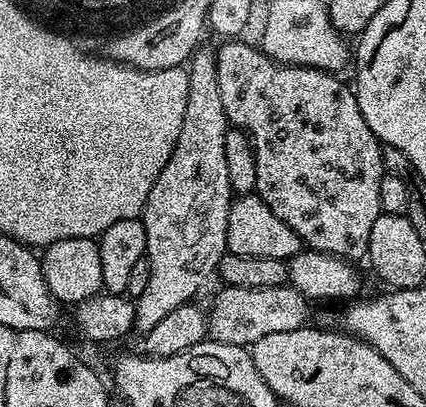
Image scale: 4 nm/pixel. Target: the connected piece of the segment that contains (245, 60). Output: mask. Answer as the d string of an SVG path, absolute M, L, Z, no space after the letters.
M229 40L216 47L217 75L219 76L219 97L223 99L223 112L227 116L230 127L242 130L253 142L255 152L255 176L257 177L257 197L264 200L267 208L291 228L291 232L299 235L302 243L310 250L318 250L324 254L333 254L337 258L348 258L350 260L364 259L369 253L369 237L371 227L375 220L383 213L379 204L379 184L381 177L386 174L385 161L381 158L382 143L367 128L367 120L363 120L363 112L359 112L357 95L352 89L349 90L340 82L336 73L328 70L316 70L310 66L288 66L282 62L276 62L274 58L268 58L265 51L256 45L248 46L245 40Z

